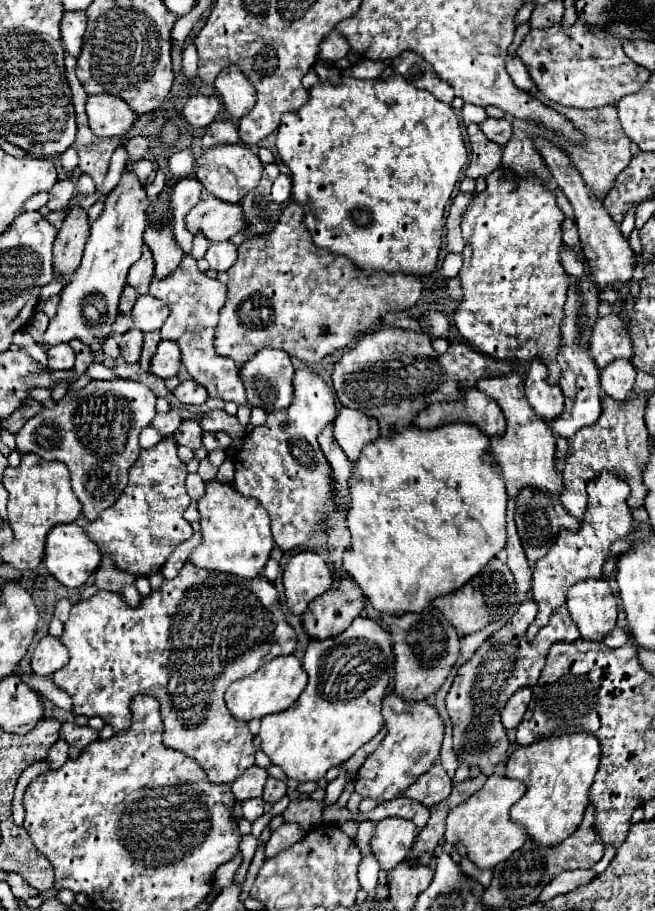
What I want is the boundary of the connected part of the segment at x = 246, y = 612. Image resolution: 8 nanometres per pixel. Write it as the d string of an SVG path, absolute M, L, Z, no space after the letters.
M187 561L175 579L163 581L159 591L143 599L141 609L123 605L123 595L109 591L97 591L91 599L75 603L61 637L71 659L55 673L55 685L71 695L75 715L99 715L115 733L129 729L133 697L141 693L157 697L165 725L163 745L195 759L205 769L209 781L233 783L235 777L255 763L255 747L247 723L237 721L229 713L225 691L233 681L253 675L265 663L279 621L285 621L285 617L277 589L263 575L241 579L197 569Z

